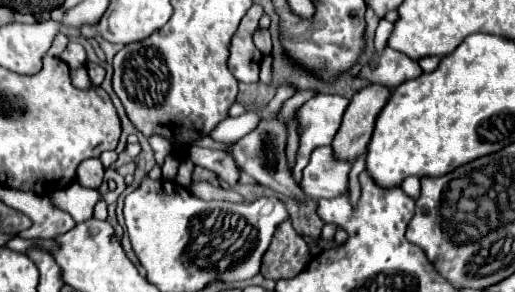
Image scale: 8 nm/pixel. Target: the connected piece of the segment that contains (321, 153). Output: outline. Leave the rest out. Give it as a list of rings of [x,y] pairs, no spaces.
[[[322,146],[312,152],[308,166],[302,172],[302,182],[298,184],[308,198],[334,198],[346,192],[348,172],[352,164],[334,160],[332,148]]]

